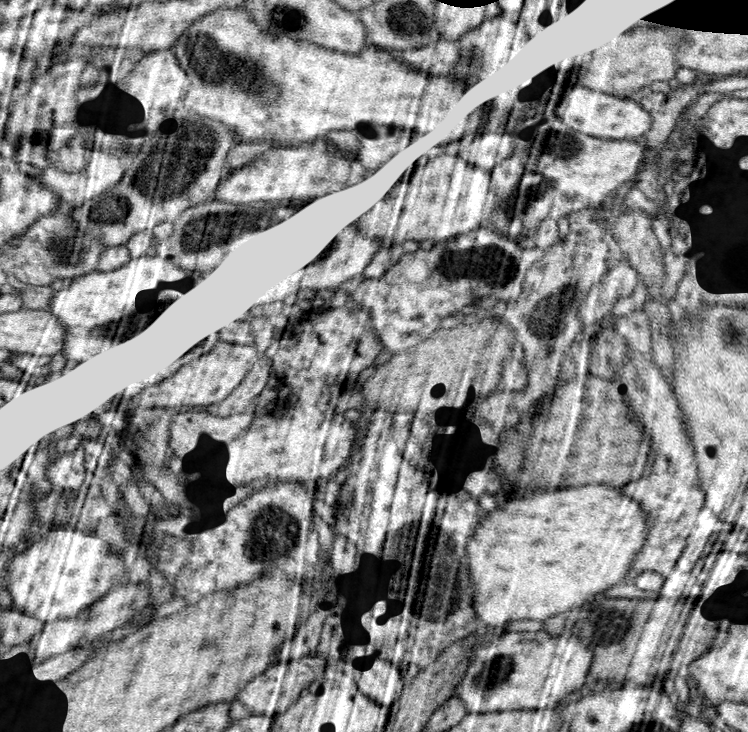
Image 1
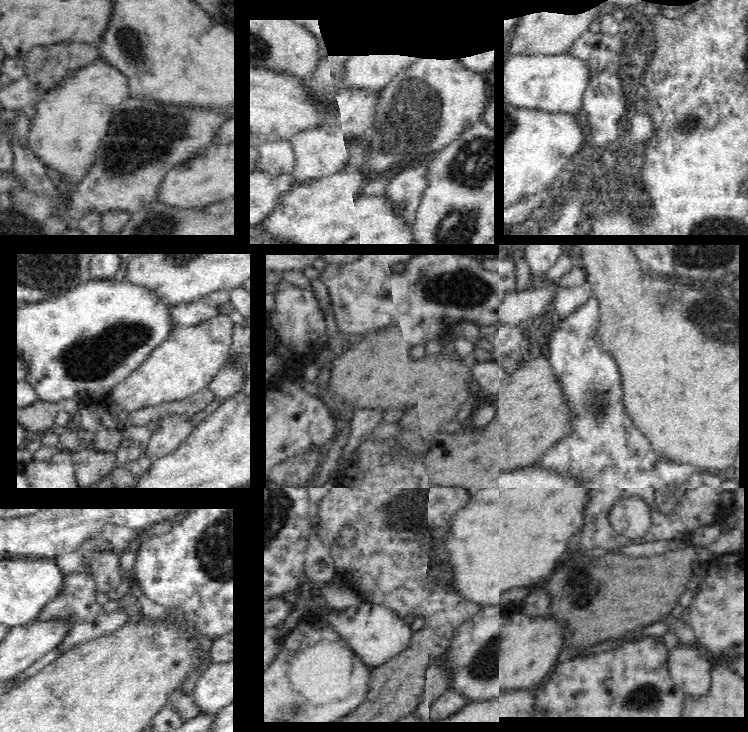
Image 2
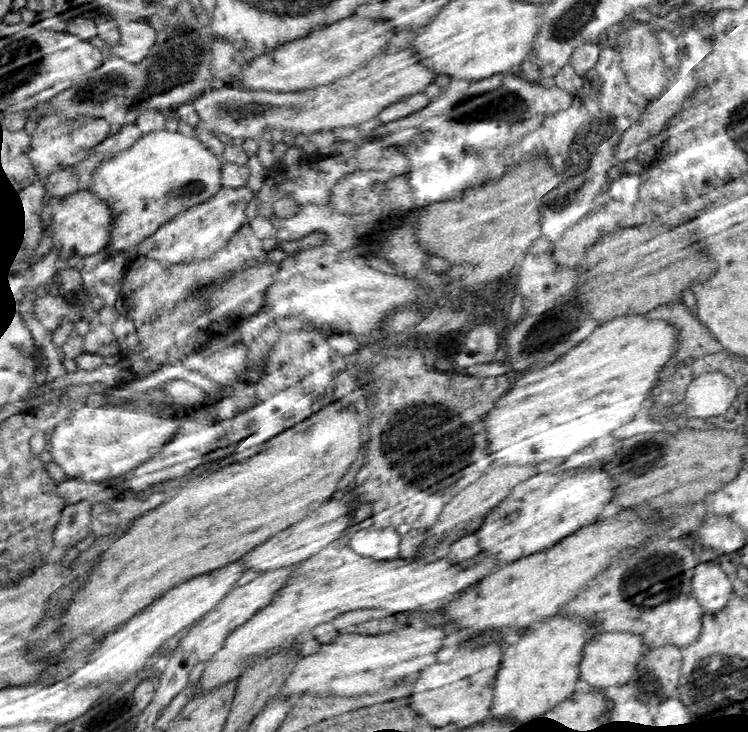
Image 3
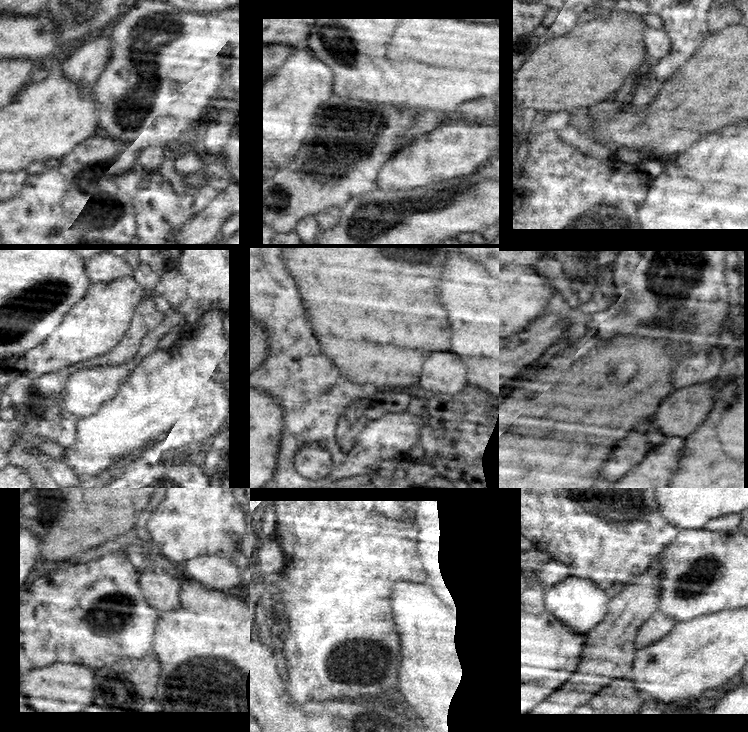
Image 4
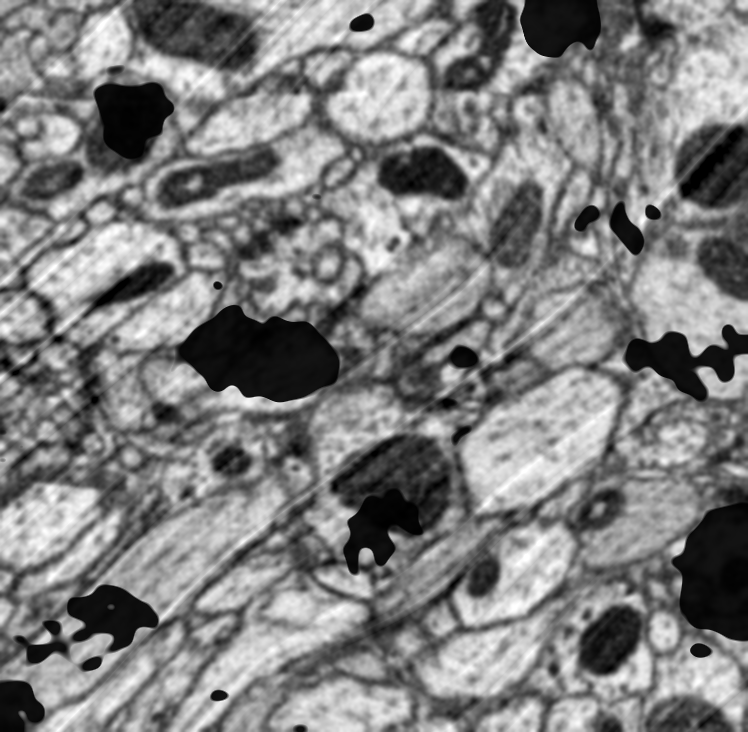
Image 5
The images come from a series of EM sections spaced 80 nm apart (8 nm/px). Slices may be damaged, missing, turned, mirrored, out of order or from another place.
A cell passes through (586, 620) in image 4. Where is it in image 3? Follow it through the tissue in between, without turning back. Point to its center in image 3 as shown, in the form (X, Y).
(384, 545)

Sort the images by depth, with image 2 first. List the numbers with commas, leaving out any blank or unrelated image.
2, 4, 1, 5, 3

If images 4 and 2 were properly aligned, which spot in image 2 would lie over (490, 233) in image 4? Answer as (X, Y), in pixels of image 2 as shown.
(306, 271)

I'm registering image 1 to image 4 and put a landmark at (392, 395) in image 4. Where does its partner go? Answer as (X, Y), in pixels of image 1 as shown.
(747, 535)

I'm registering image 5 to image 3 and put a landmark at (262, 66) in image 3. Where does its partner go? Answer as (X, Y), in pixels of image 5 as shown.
(217, 129)

